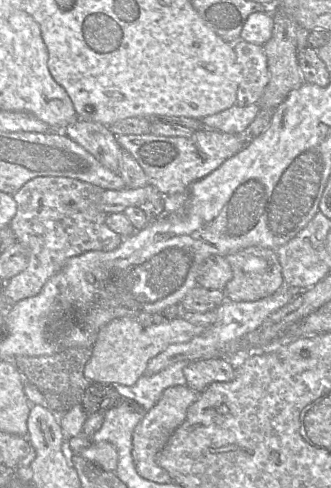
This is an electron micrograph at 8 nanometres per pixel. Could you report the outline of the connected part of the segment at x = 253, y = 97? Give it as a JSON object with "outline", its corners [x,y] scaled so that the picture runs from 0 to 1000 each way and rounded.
{"outline":[[[731,80],[701,90],[728,135],[731,162],[716,182],[713,213],[728,219],[779,211],[813,166],[798,98]]]}

